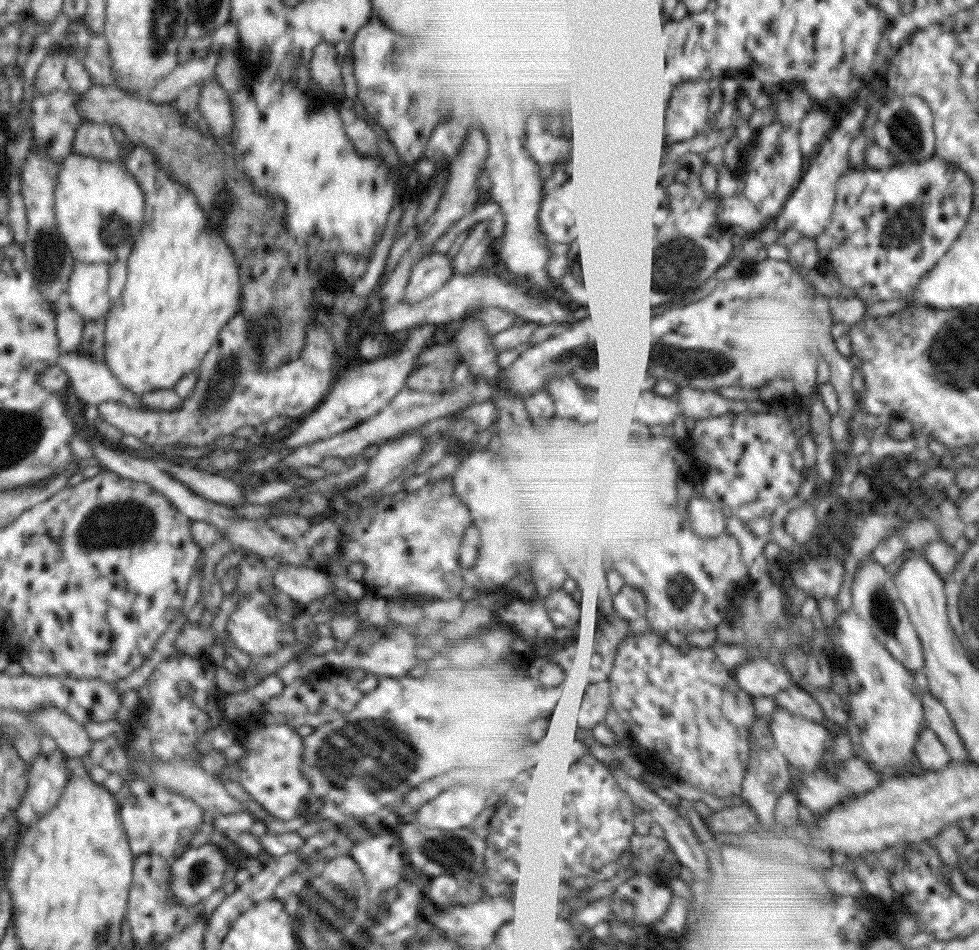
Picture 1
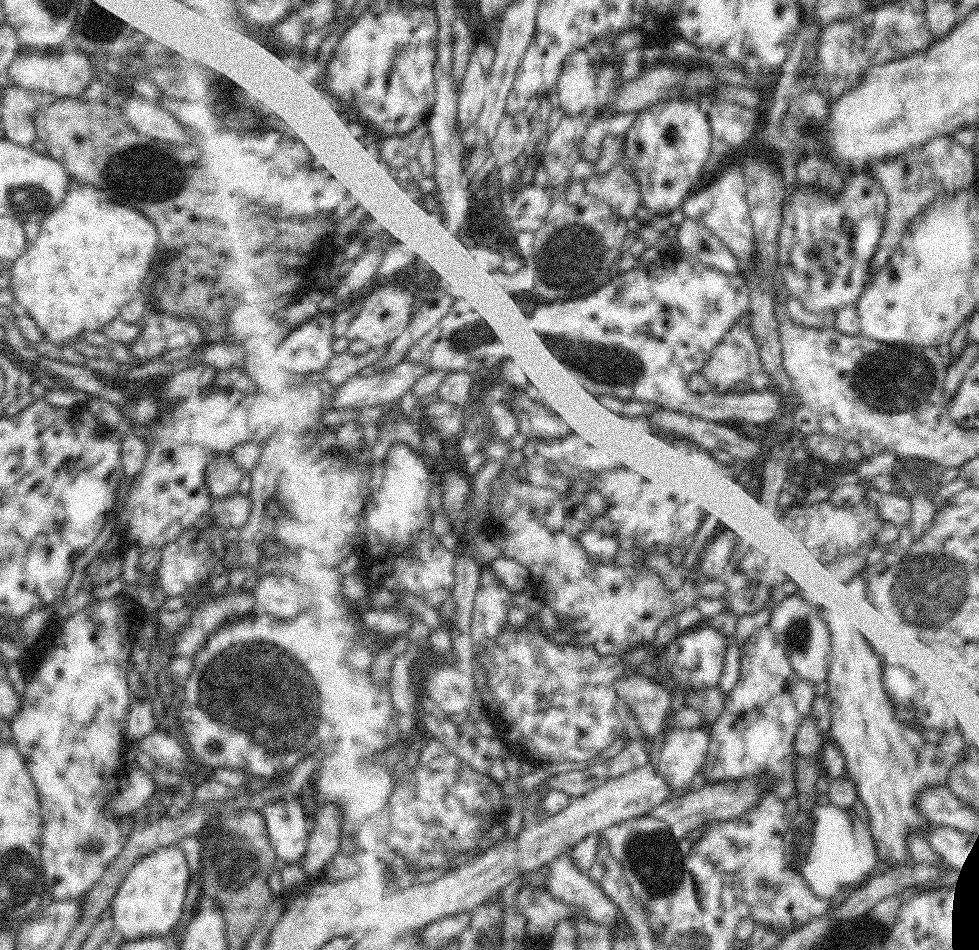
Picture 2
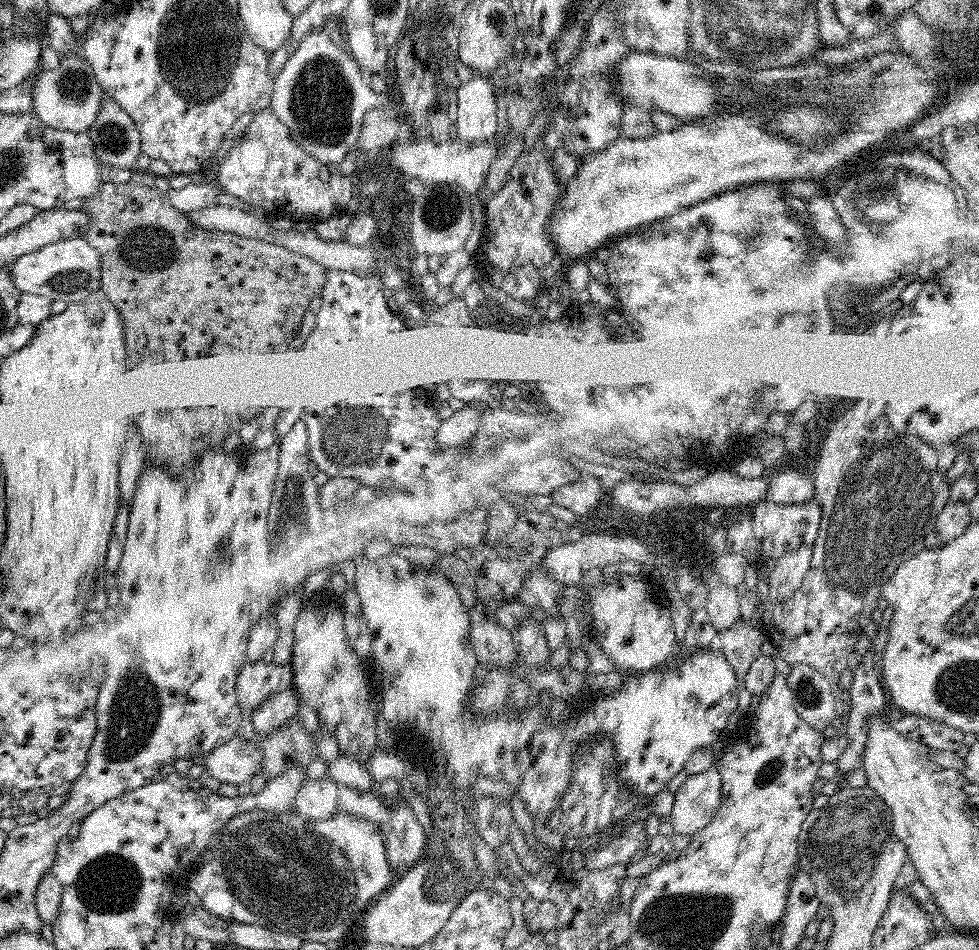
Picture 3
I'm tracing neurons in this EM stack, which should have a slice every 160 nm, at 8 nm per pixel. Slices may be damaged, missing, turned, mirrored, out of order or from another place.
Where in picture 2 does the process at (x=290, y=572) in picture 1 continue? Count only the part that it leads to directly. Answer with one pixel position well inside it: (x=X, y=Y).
(x=229, y=513)

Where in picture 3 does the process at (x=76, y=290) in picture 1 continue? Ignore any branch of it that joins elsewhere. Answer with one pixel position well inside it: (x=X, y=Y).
(x=33, y=309)

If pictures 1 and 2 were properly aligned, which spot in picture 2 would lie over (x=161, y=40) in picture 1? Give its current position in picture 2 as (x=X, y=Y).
(x=53, y=31)

